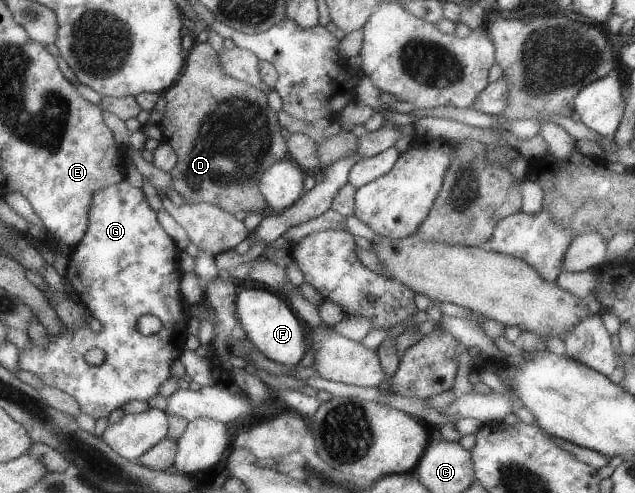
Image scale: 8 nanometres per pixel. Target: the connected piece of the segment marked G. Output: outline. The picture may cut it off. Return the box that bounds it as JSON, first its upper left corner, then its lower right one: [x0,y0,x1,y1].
[19,181,190,422]

